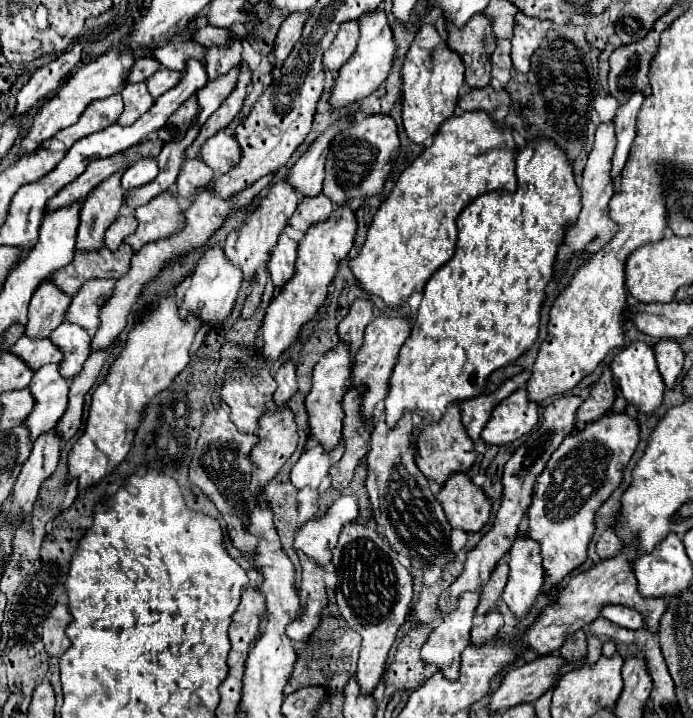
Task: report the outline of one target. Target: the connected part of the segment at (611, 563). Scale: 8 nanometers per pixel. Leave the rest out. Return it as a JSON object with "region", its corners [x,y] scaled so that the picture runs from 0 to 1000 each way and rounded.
{"region":[[[890,770],[882,779],[870,779],[867,784],[861,784],[856,792],[827,801],[821,815],[807,826],[807,837],[795,845],[789,845],[781,859],[775,862],[775,868],[755,884],[755,893],[763,896],[763,901],[778,912],[778,909],[798,909],[804,904],[812,901],[818,884],[850,873],[867,854],[870,845],[876,843],[905,843],[913,845],[916,851],[922,851],[928,857],[931,873],[939,882],[951,879],[951,859],[960,854],[960,834],[948,831],[948,834],[934,834],[928,829],[922,829],[919,820],[919,806],[913,798],[913,787],[905,779],[902,770]]]}

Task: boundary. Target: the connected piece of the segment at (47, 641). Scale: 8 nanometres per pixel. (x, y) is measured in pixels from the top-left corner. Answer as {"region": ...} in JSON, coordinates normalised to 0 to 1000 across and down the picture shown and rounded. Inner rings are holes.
{"region":[[[79,843],[74,857],[62,865],[62,898],[71,912],[88,912],[100,904],[102,893],[94,884],[100,868],[102,868],[102,854],[97,843]]]}

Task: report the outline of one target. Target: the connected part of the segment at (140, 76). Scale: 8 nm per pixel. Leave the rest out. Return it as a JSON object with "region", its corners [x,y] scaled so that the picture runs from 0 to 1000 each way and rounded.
{"region":[[[212,79],[212,82],[201,82],[195,85],[186,107],[183,107],[183,116],[201,116],[201,113],[212,113],[224,99],[232,96],[232,88],[221,79]]]}

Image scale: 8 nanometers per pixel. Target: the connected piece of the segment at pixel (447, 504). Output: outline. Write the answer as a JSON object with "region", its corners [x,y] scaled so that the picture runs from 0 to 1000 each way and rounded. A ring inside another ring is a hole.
{"region":[[[659,659],[645,667],[645,675],[631,689],[645,726],[654,737],[688,742],[700,734],[709,717],[709,698],[703,687],[688,678],[677,662]]]}

